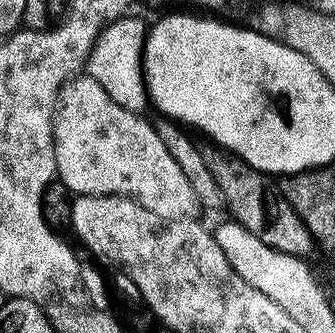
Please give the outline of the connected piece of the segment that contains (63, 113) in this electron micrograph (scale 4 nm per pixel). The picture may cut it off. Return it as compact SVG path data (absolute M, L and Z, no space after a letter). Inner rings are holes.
M74 77L61 88L61 96L57 99L57 111L53 115L53 144L55 145L55 161L57 162L56 178L61 181L69 193L74 196L78 195L125 195L129 199L134 199L139 205L143 205L143 209L147 209L151 213L155 213L160 219L192 219L198 218L199 204L195 197L195 189L191 189L187 177L183 174L183 169L179 169L179 163L175 161L175 157L171 157L171 153L167 153L167 147L163 145L163 141L159 141L157 128L151 122L145 120L144 114L136 111L128 111L123 109L123 105L115 105L115 101L111 101L111 97L107 97L107 89L103 89L103 85L99 85L99 81L88 77Z

